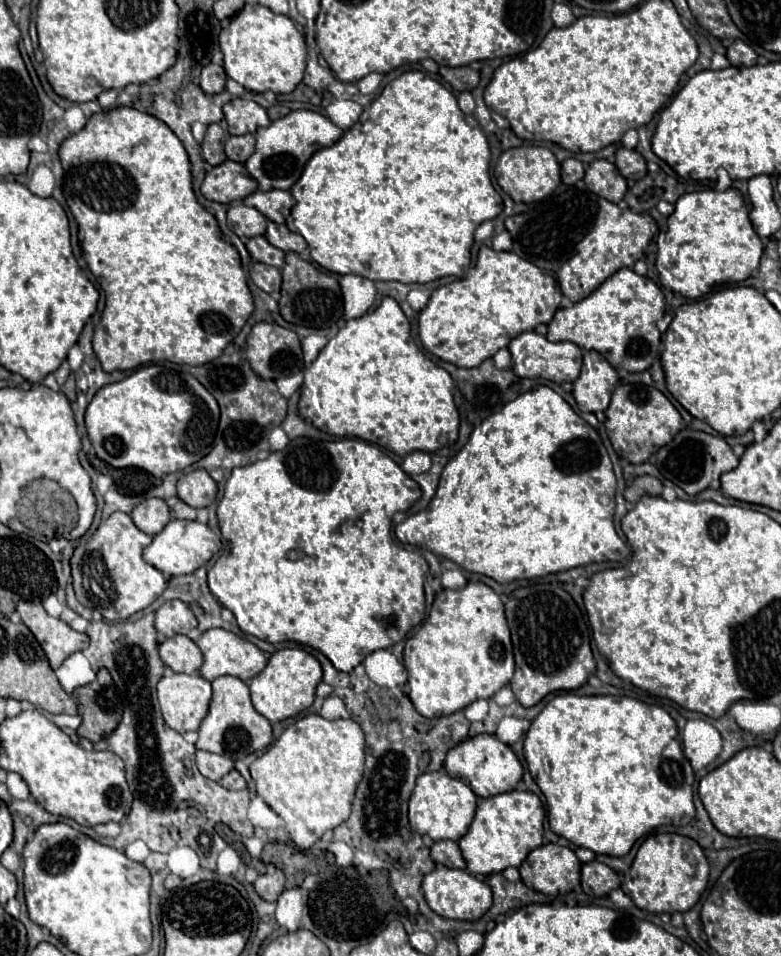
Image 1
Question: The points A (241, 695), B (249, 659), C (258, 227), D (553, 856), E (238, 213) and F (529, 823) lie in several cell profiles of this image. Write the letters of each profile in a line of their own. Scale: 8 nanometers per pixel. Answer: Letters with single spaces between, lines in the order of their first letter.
A
B
C E
D
F

